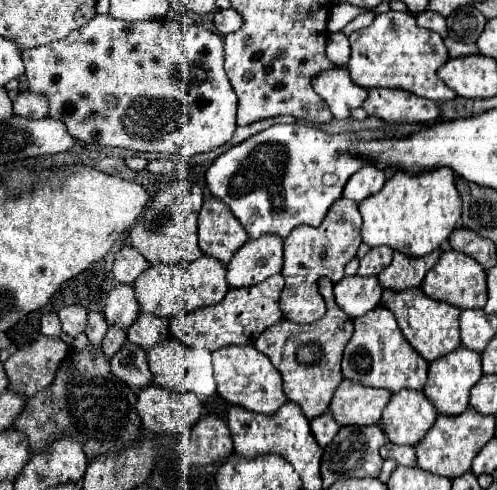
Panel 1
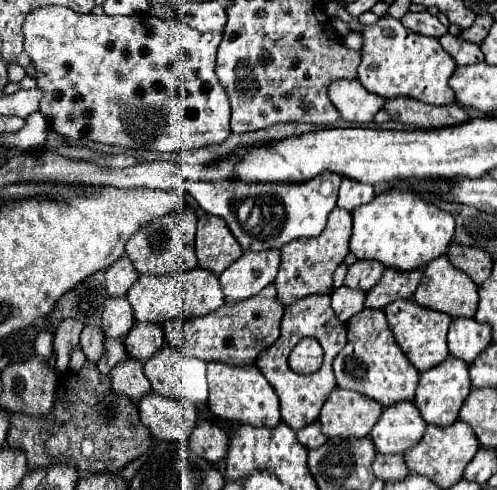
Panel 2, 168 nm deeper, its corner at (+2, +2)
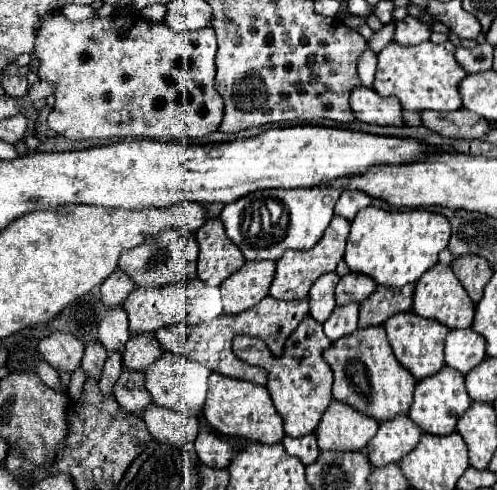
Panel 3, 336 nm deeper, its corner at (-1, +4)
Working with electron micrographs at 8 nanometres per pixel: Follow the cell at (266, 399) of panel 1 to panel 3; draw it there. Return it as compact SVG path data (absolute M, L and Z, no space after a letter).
M212 372L208 378L208 398L204 404L204 416L214 430L226 436L248 438L260 444L274 444L284 438L282 418L276 412L266 386L260 386L260 384L226 378Z

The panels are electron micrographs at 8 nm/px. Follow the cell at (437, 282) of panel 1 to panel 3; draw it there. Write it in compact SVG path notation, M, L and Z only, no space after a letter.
M436 264L434 268L430 268L430 272L426 272L426 276L422 276L422 280L418 280L416 290L414 290L412 312L422 318L432 318L450 330L470 328L472 318L474 318L474 304L470 300L470 296L466 294L464 286L454 276L452 268L446 264Z

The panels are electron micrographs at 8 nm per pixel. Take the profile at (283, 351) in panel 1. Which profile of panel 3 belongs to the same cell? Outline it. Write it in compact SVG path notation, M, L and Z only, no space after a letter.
M310 316L304 318L300 322L300 326L296 328L296 332L290 336L282 358L276 358L268 350L268 346L262 346L260 338L240 334L240 336L234 336L234 340L232 340L232 350L234 350L236 358L242 358L242 362L260 366L268 372L266 388L268 388L268 394L270 394L278 414L284 420L286 436L300 438L300 436L312 434L316 430L322 414L326 412L328 404L332 402L332 392L330 392L332 372L322 356L322 352L326 348L330 348L330 344L332 342L328 340L328 336L324 336L322 324L318 324Z

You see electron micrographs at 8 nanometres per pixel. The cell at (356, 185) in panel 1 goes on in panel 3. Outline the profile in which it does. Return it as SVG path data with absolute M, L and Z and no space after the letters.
M344 190L338 204L334 206L334 214L336 216L342 216L346 220L354 220L354 216L364 210L366 206L370 206L372 198L364 192L358 192L358 190Z

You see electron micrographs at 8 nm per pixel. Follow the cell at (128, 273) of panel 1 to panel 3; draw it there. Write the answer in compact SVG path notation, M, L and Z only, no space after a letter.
M120 268L114 270L102 284L100 294L102 294L102 302L112 308L112 306L120 306L128 294L134 290L134 282L130 282L128 274L122 272Z

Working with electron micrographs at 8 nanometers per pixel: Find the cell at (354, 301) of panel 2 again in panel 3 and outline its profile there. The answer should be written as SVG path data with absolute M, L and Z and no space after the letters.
M358 304L338 306L324 324L324 334L334 342L342 336L352 334L358 328Z

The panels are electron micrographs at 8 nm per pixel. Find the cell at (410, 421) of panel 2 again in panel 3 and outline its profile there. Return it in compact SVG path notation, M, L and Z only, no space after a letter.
M396 416L394 420L382 422L378 434L368 442L366 454L374 468L386 466L390 462L398 464L420 440L422 430L406 416Z

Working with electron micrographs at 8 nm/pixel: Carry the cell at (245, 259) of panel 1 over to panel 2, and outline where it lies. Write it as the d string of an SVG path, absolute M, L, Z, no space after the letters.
M261 250L261 252L243 252L221 276L221 288L227 302L239 302L255 296L267 284L275 280L275 274L281 264L279 250Z

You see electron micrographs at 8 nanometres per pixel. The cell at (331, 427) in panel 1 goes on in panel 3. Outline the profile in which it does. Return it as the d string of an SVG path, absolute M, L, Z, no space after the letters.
M308 434L308 436L302 436L302 438L290 438L290 436L284 436L282 440L282 446L286 448L286 452L298 460L302 460L302 464L310 464L316 460L316 456L320 454L318 450L318 444L316 444L316 436L314 434Z

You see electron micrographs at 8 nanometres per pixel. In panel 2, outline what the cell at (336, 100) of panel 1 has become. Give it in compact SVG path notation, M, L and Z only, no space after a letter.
M339 80L329 86L329 96L333 106L339 110L341 118L347 122L371 122L377 110L383 106L385 98L379 98L367 90L359 80Z

